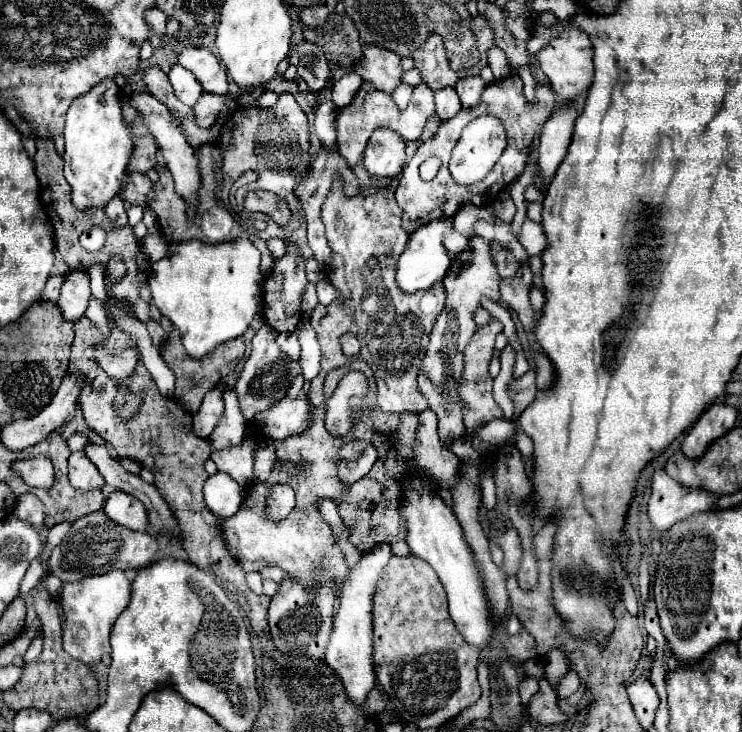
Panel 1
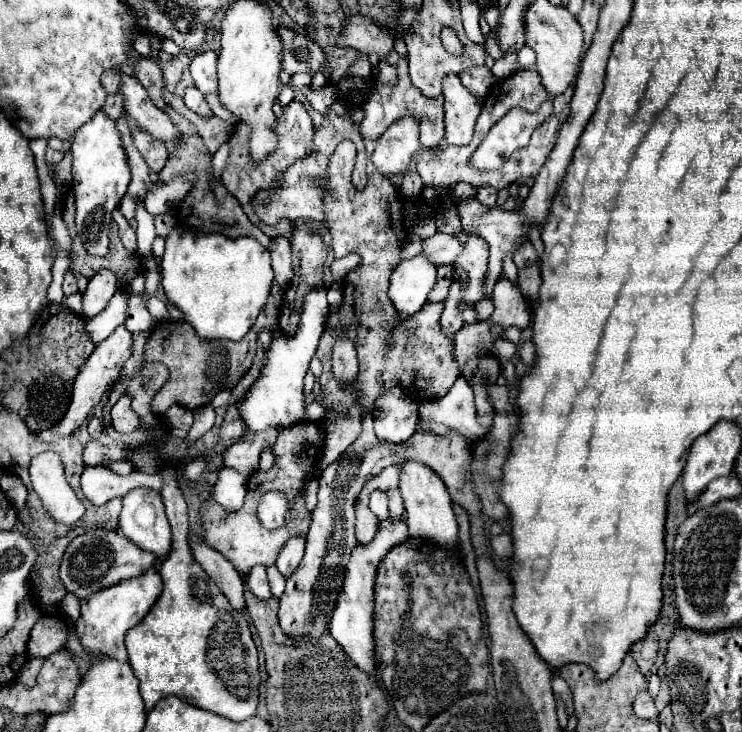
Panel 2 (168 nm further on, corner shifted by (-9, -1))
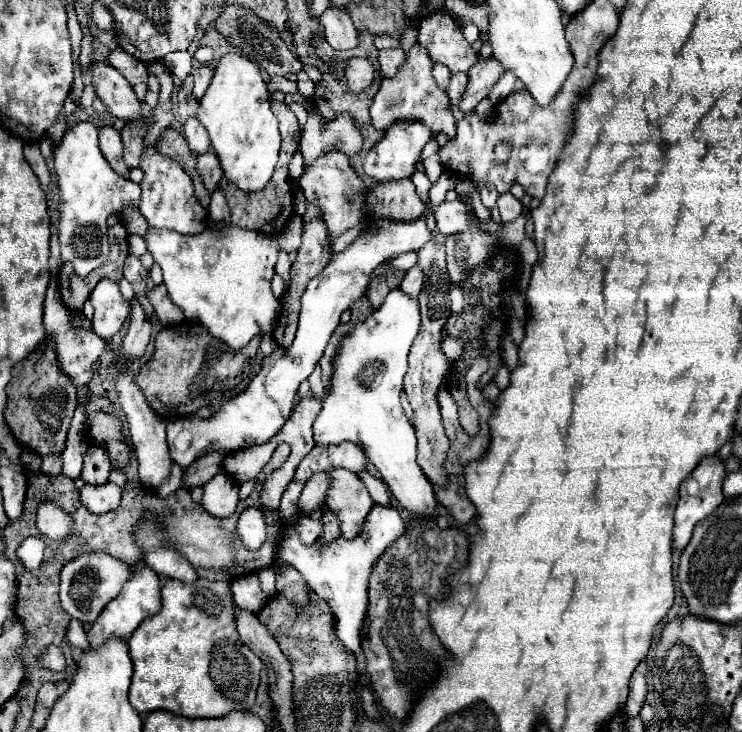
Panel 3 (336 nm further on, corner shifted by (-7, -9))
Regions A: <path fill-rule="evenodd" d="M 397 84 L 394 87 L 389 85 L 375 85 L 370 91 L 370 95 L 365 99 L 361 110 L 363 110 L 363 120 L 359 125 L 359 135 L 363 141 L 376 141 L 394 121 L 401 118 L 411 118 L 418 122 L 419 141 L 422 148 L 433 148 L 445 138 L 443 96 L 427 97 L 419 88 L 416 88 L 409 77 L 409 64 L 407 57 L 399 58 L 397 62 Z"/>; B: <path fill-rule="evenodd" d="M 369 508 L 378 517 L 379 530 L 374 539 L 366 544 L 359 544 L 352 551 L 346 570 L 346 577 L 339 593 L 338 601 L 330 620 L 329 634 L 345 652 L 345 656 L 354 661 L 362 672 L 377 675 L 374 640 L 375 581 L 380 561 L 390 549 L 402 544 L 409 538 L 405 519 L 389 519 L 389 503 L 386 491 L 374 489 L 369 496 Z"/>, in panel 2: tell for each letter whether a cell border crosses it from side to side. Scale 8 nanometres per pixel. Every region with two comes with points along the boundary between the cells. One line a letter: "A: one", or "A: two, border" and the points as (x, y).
A: one
B: one

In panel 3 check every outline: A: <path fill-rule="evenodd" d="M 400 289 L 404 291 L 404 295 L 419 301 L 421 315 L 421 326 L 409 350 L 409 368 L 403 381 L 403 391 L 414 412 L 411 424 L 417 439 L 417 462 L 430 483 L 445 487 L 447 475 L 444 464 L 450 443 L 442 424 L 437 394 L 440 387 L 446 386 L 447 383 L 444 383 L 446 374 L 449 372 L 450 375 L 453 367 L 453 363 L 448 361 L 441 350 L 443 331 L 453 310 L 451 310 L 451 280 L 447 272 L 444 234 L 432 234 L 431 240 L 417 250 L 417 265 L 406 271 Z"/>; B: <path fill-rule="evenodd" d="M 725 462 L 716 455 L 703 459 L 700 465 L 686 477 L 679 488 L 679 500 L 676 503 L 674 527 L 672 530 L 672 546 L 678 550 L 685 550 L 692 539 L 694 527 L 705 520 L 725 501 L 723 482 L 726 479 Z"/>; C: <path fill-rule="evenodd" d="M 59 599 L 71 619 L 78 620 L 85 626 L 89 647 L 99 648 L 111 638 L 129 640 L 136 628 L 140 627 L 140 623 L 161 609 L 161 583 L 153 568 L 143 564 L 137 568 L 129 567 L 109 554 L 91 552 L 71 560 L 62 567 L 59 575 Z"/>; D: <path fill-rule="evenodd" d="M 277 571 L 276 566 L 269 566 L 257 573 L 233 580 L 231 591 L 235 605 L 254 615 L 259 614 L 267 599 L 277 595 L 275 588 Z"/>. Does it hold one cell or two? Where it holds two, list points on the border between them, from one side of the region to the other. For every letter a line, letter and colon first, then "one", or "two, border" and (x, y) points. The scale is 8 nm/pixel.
A: two, border (416, 265), (423, 276), (419, 300)
B: one
C: two, border (134, 568), (116, 596), (99, 613), (96, 621), (86, 628)
D: two, border (257, 573), (260, 589), (267, 598)

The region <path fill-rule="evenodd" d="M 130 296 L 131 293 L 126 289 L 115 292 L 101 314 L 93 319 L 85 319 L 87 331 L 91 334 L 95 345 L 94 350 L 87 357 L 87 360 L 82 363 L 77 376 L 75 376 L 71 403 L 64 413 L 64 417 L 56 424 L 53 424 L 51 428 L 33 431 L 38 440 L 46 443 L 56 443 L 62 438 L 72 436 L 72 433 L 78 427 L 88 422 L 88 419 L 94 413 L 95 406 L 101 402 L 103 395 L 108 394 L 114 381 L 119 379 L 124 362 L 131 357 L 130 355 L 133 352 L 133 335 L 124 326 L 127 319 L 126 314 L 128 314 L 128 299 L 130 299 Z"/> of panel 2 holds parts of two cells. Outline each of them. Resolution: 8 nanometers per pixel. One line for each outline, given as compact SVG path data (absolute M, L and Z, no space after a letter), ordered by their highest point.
M126 289L115 292L101 314L93 319L85 319L87 331L91 334L94 345L108 337L116 327L125 324L130 296L131 293Z
M118 326L108 337L102 339L94 350L87 357L87 360L82 363L77 376L75 376L73 390L71 394L71 403L64 417L59 422L53 424L51 428L45 428L40 431L33 431L36 438L46 443L56 443L58 440L67 436L72 436L72 433L85 425L88 419L94 413L95 406L101 402L103 395L108 394L111 385L120 377L120 371L124 366L124 362L130 358L133 352L133 335L127 330L126 326Z

